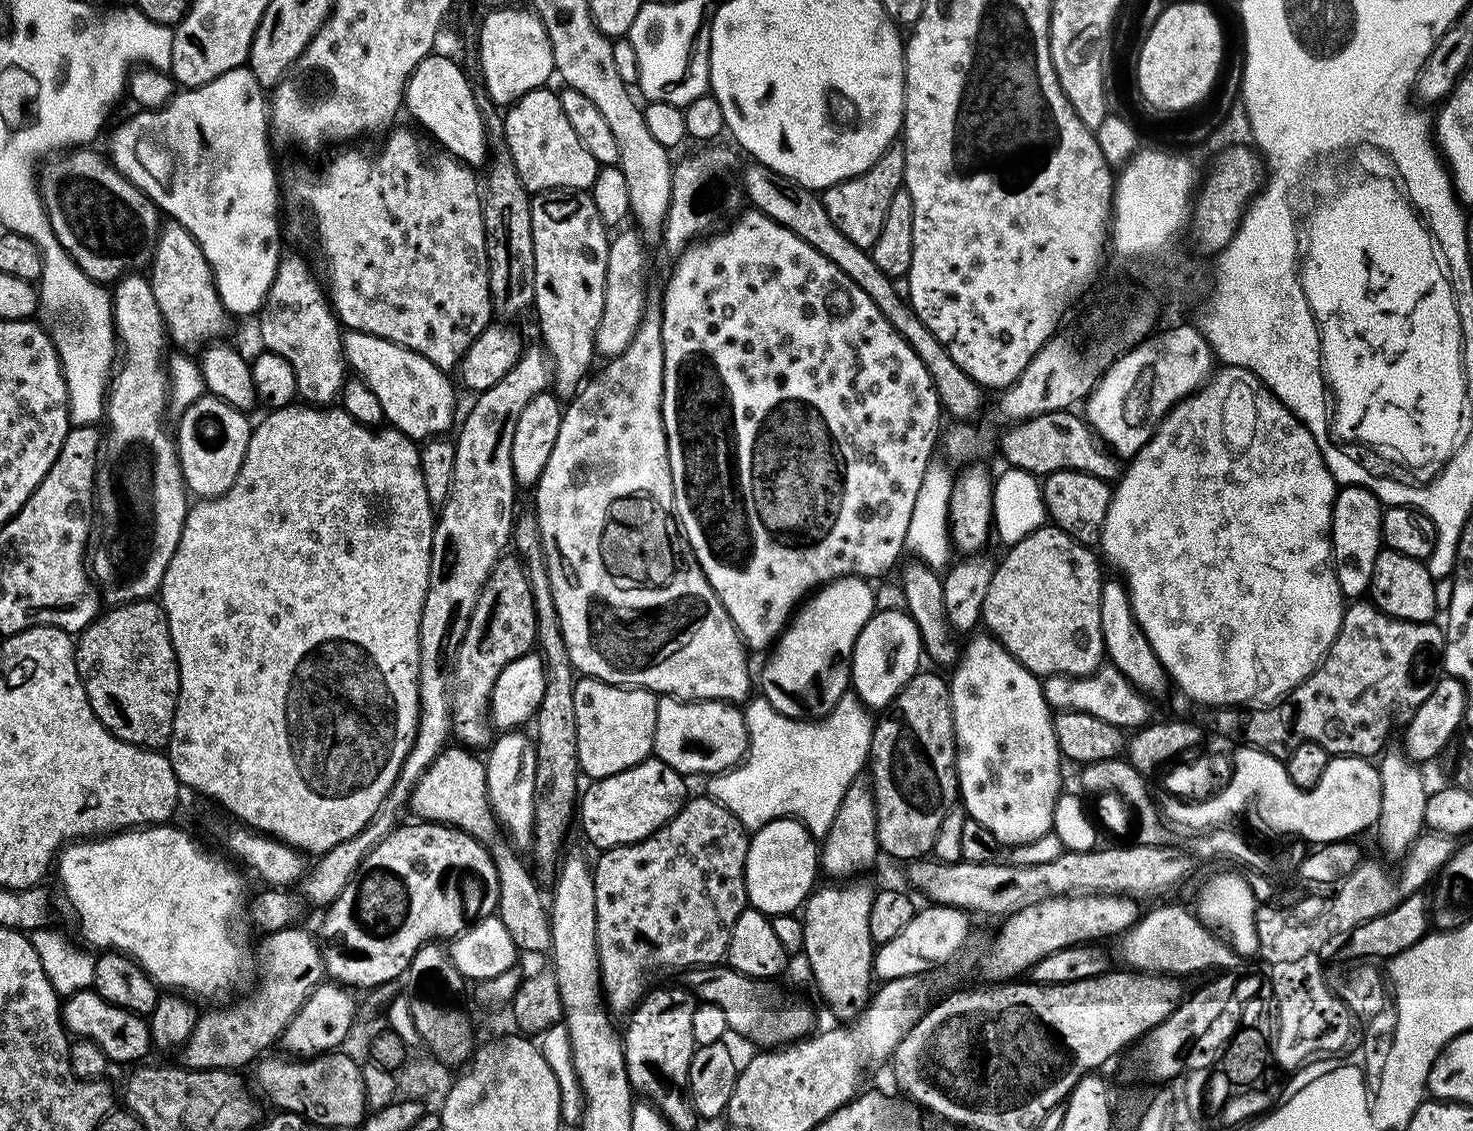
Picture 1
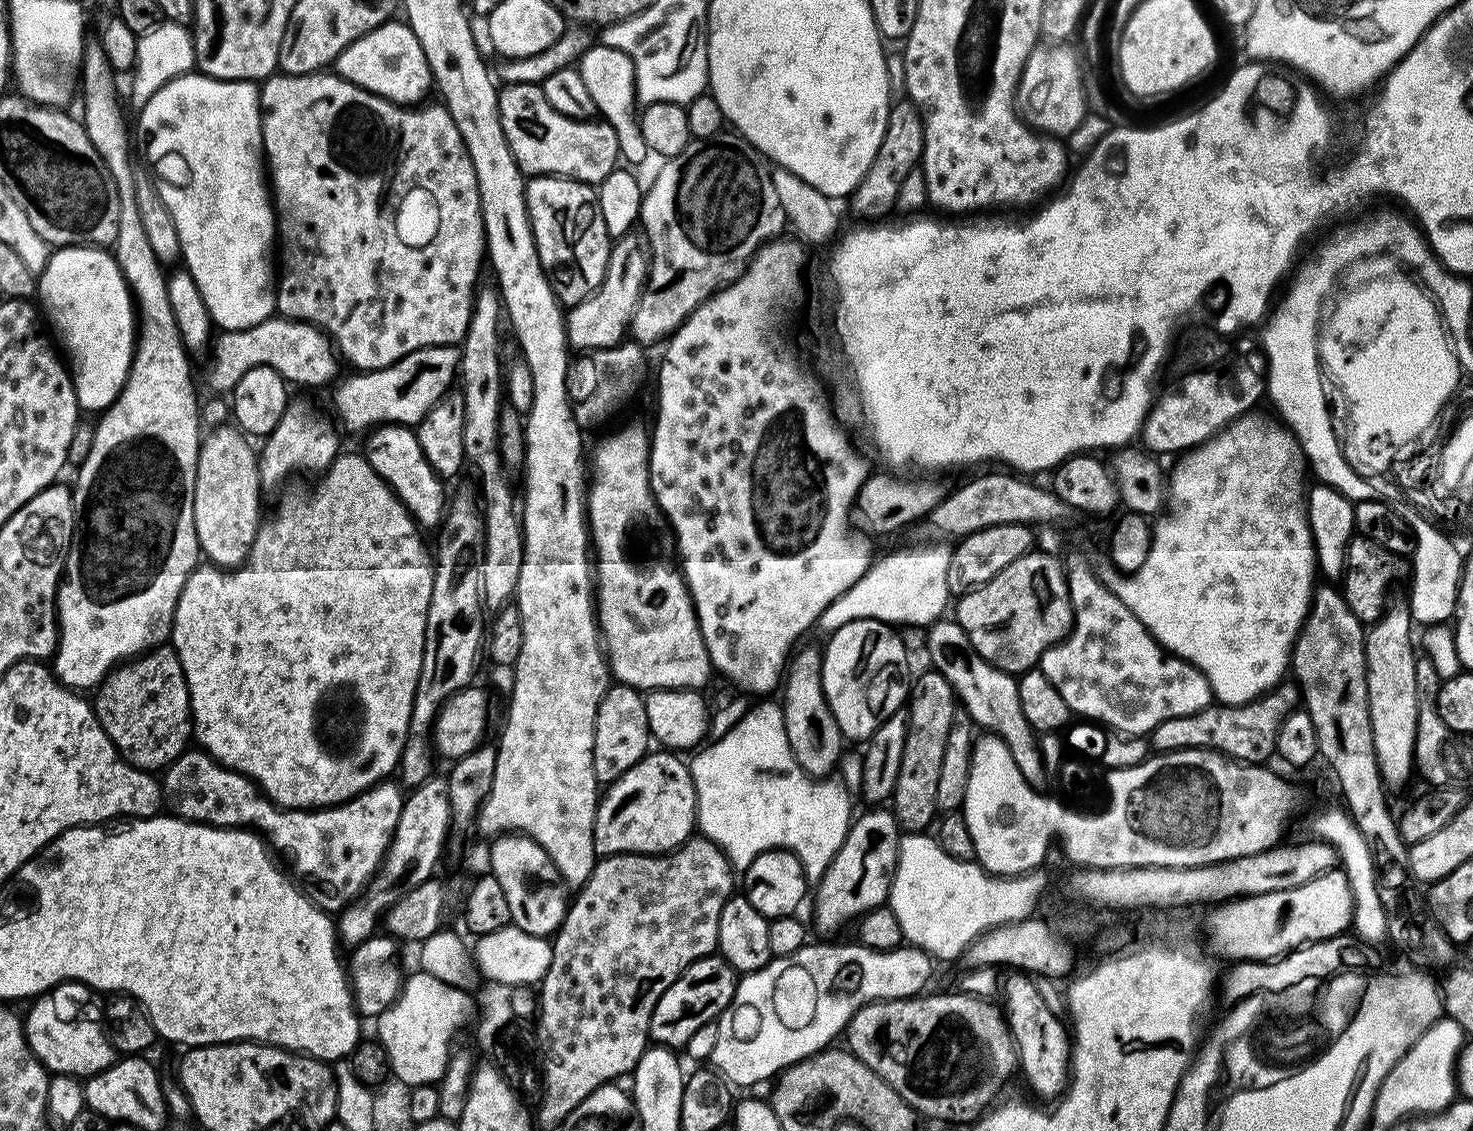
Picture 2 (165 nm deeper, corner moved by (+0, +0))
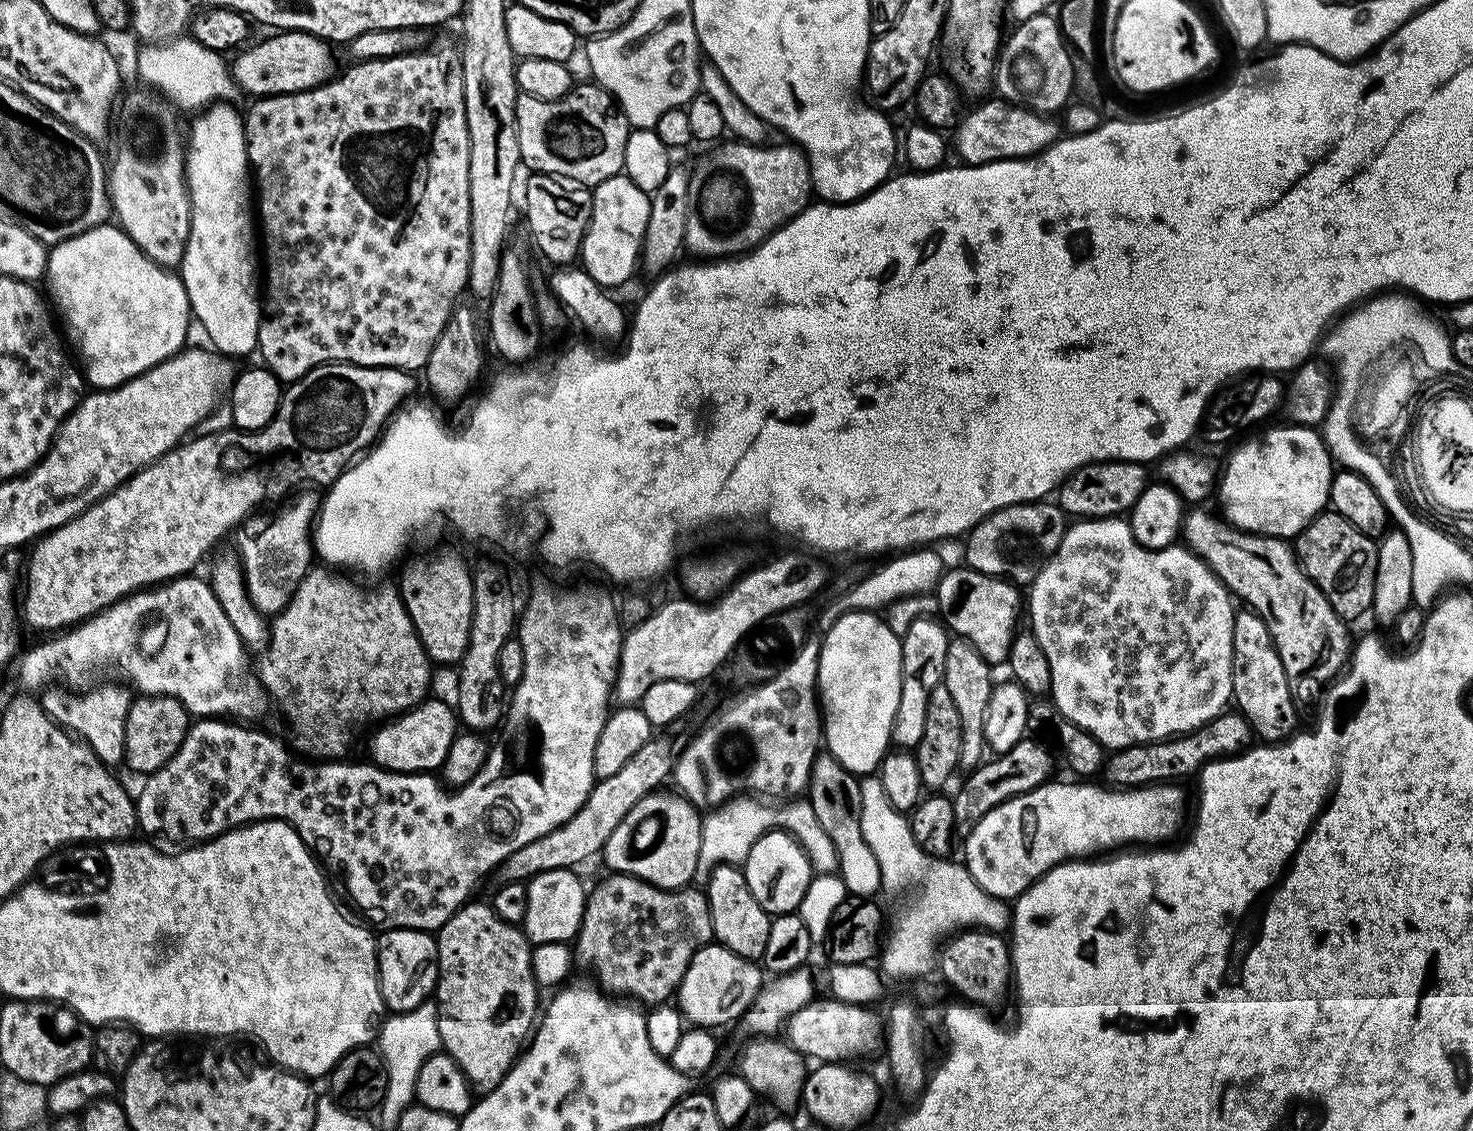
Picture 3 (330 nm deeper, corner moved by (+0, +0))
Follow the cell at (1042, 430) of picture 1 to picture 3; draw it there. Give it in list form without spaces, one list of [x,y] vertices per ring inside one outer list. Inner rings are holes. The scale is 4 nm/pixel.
[[[1192,506],[1184,513],[1184,522],[1182,525],[1182,540],[1183,543],[1191,550],[1195,556],[1199,556],[1200,559],[1206,561],[1209,568],[1211,568],[1213,574],[1217,576],[1223,584],[1228,588],[1228,591],[1232,593],[1233,597],[1245,600],[1247,607],[1251,611],[1256,612],[1264,621],[1266,626],[1270,630],[1272,635],[1272,641],[1274,646],[1278,650],[1278,658],[1282,658],[1282,666],[1286,666],[1286,674],[1288,679],[1293,682],[1299,682],[1303,676],[1309,676],[1312,680],[1324,680],[1323,682],[1331,681],[1333,678],[1339,677],[1343,673],[1346,665],[1350,660],[1350,640],[1348,644],[1348,628],[1349,625],[1345,621],[1341,620],[1340,615],[1334,610],[1334,606],[1330,606],[1330,602],[1326,598],[1326,594],[1322,594],[1322,590],[1315,582],[1309,578],[1303,568],[1300,566],[1299,560],[1296,559],[1296,553],[1293,545],[1289,543],[1287,539],[1279,536],[1262,536],[1259,532],[1241,532],[1237,528],[1233,528],[1230,524],[1223,522],[1221,519],[1215,520],[1208,512],[1203,512],[1203,507]]]

